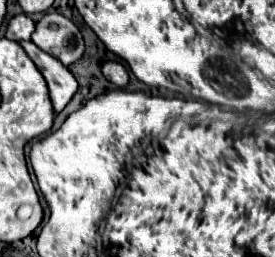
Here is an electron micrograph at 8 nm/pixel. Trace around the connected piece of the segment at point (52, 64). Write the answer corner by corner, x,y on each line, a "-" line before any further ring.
22,42
20,44
26,54
32,58
32,62
36,64
36,68
42,72
48,90
50,90
50,100
54,106
54,112
62,112
64,106
72,100
72,96
78,90
78,82
74,78
74,74
62,66
62,62
58,62
58,58
42,52
38,46
34,46
32,42

